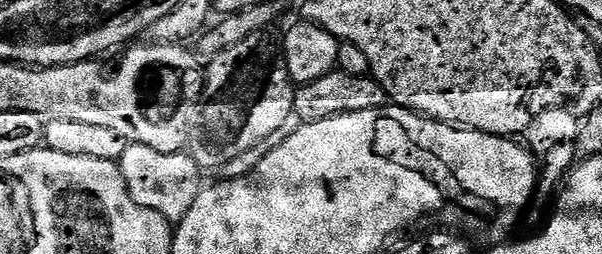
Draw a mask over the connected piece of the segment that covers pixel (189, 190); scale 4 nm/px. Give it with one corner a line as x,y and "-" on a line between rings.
127,143
117,165
134,201
140,206
148,206
148,210
156,210
156,214
171,222
182,220
184,214
192,210
192,202
196,202
204,187
203,169
185,151
164,154
152,150
152,146

